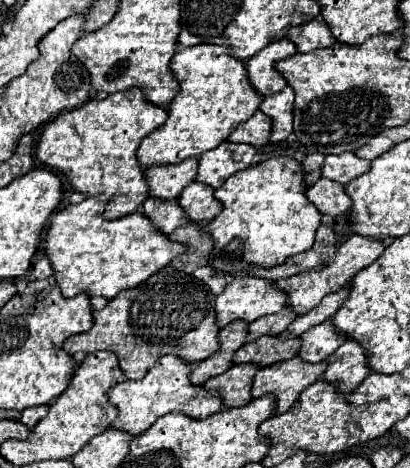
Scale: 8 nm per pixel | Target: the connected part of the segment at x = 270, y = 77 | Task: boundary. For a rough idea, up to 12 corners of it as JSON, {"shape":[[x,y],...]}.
{"shape":[[279,39],[247,59],[249,83],[261,97],[279,93],[287,83],[273,63],[295,55]]}

